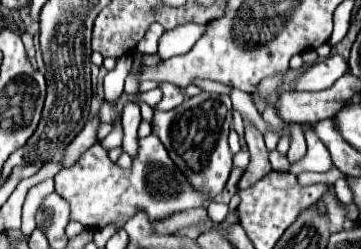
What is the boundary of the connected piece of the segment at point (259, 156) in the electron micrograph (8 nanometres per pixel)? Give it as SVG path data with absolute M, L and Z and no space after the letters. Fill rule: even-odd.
M243 118L243 124L245 124L245 140L247 140L247 146L249 146L251 162L241 176L241 186L249 186L249 182L261 180L272 168L261 132L247 118Z

